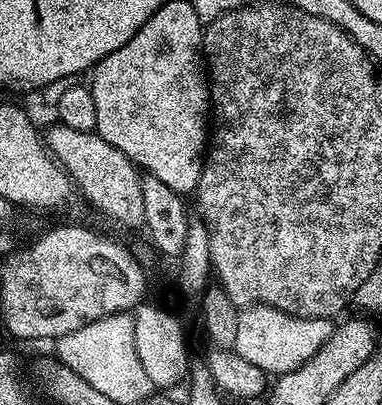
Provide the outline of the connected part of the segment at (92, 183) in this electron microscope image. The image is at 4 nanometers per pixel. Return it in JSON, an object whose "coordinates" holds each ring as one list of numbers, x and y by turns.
{"coordinates":[[53,122,43,136,45,147,53,153,58,164,65,169,74,185,85,195,85,200,97,212,102,212,109,220,122,224,125,228,140,229,145,223,143,218,143,194,141,176,136,164,111,142,107,142,96,132,71,130,71,126,63,126]]}

